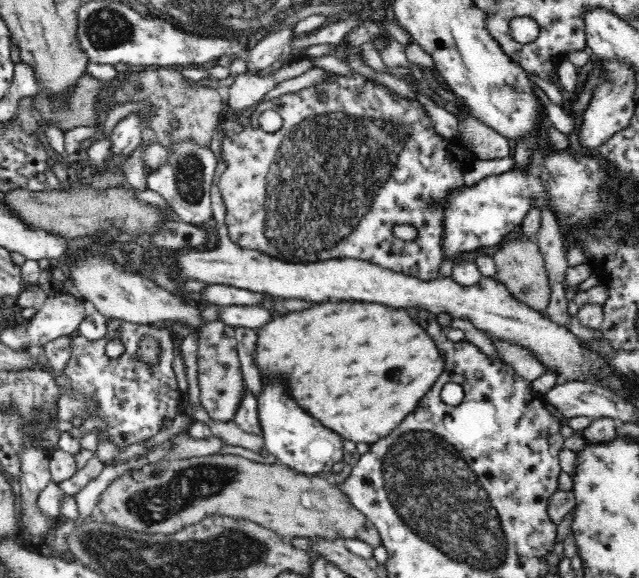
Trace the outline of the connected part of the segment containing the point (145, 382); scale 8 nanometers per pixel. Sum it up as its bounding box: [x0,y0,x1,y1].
[65,319,184,448]

